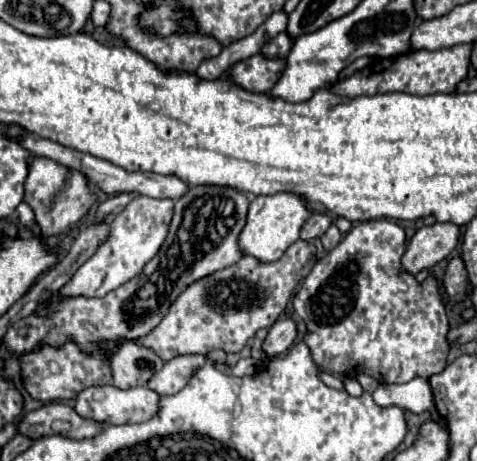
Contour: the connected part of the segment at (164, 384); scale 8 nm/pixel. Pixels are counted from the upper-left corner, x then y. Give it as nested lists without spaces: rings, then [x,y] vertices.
[[[182,355],[172,361],[168,361],[162,371],[158,371],[150,381],[148,389],[152,389],[158,395],[174,395],[180,391],[188,379],[194,375],[196,369],[204,365],[204,355]]]

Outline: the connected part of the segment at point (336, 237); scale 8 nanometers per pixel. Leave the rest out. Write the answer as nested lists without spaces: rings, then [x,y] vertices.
[[[332,223],[330,227],[328,227],[328,231],[322,235],[322,245],[324,245],[324,249],[334,249],[336,245],[340,243],[340,231],[338,231],[338,227]]]

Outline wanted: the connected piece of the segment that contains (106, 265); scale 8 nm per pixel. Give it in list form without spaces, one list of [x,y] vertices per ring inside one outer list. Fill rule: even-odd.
[[[144,195],[132,199],[130,205],[112,221],[112,231],[108,241],[98,247],[98,251],[74,273],[74,277],[56,295],[52,295],[52,299],[72,297],[72,295],[100,297],[128,283],[134,275],[142,271],[142,267],[156,255],[156,251],[164,243],[172,215],[174,215],[172,199],[152,199]]]

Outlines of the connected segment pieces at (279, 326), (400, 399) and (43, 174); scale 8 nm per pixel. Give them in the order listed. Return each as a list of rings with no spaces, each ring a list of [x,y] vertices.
[[[278,319],[264,339],[262,351],[264,351],[264,363],[270,363],[280,353],[286,353],[296,339],[296,323],[292,319]]]
[[[412,379],[400,385],[380,385],[378,387],[380,407],[398,407],[406,413],[420,415],[434,407],[432,389],[426,379]]]
[[[34,157],[28,163],[28,177],[24,181],[24,201],[32,207],[42,233],[56,235],[80,221],[80,217],[92,207],[94,193],[90,191],[88,181],[80,171],[72,171],[46,157]]]

